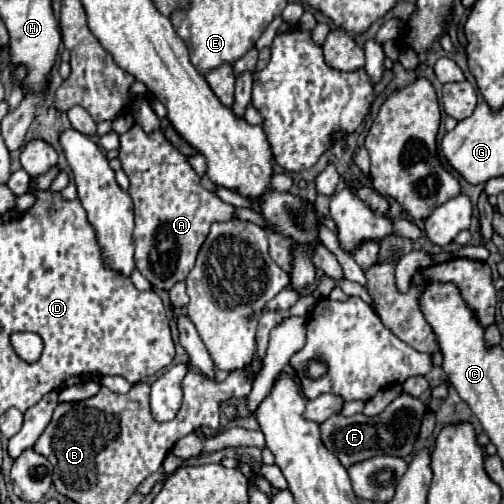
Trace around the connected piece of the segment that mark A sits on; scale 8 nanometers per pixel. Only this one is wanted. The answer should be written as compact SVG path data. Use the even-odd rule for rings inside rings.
M133 124L131 130L119 136L119 160L123 164L125 174L129 176L129 194L135 206L135 264L137 270L153 284L153 288L169 290L175 282L185 280L191 266L195 266L195 258L199 248L203 246L209 228L213 222L227 222L237 218L237 208L233 204L223 202L215 192L209 192L201 186L201 178L195 174L187 156L181 154L161 130L147 134L139 124Z

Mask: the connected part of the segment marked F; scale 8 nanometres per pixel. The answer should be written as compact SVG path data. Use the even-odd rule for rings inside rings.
M403 392L377 416L333 414L321 424L321 438L323 438L323 444L341 460L345 468L349 468L355 462L379 456L379 454L407 458L415 450L419 428L427 412L429 412L429 406L423 400Z

